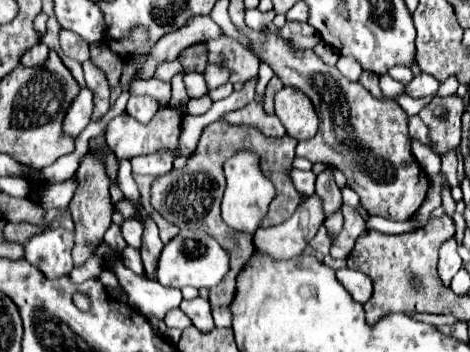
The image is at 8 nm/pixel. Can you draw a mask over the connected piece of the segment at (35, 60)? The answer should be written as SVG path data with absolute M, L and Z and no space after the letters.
M40 42L22 56L22 64L24 66L40 66L40 64L44 64L46 56L48 56L48 46L44 42Z

